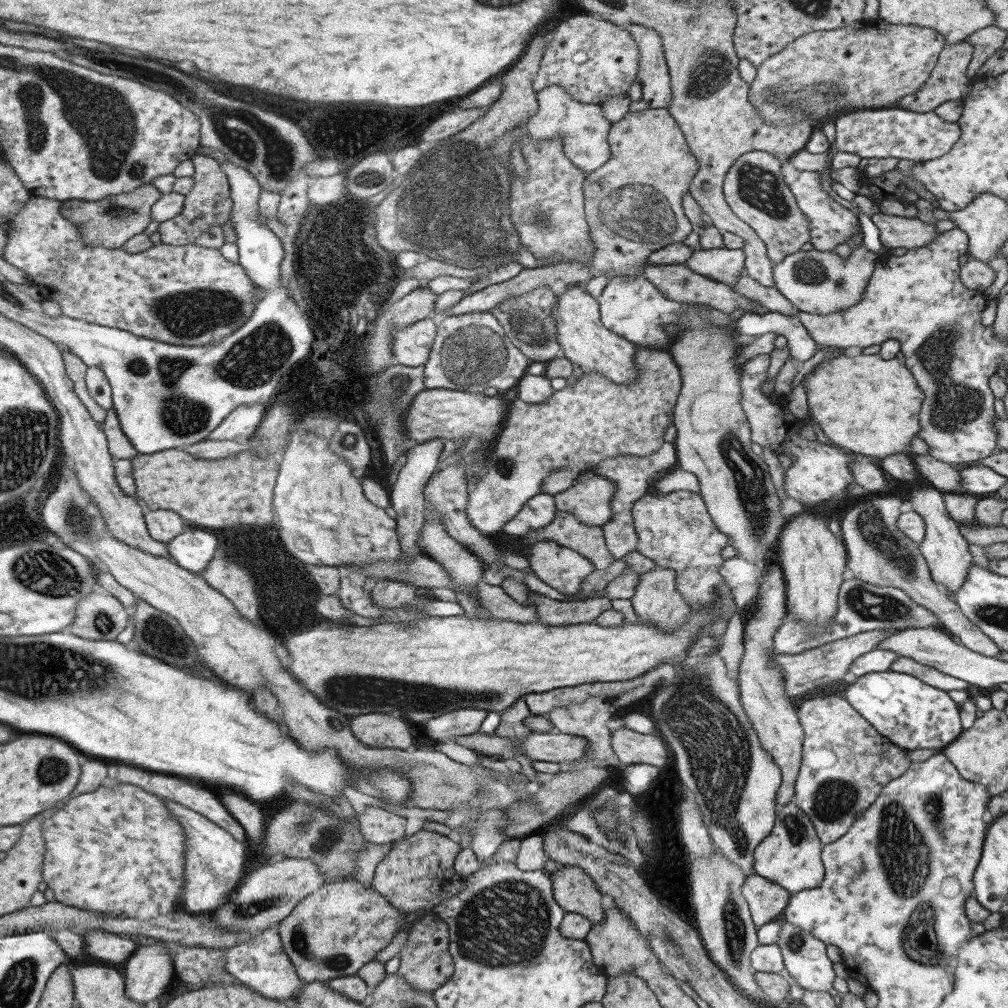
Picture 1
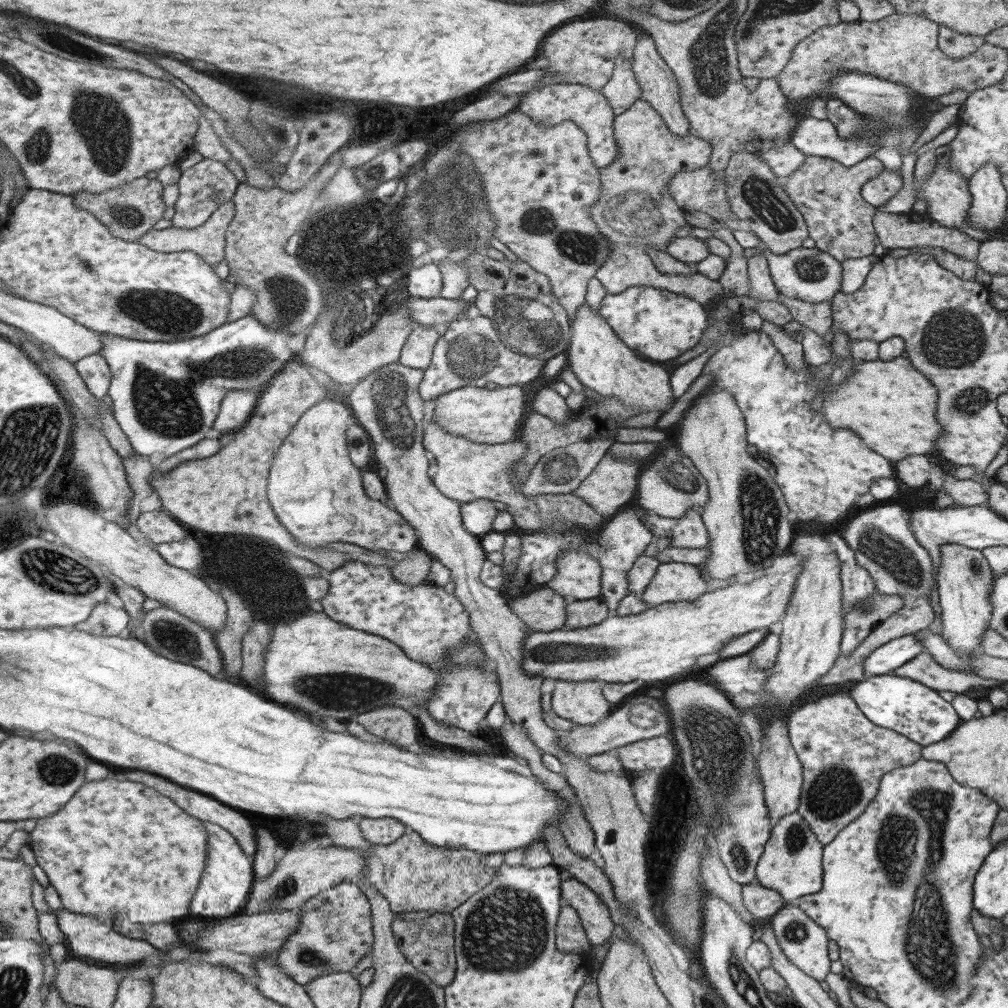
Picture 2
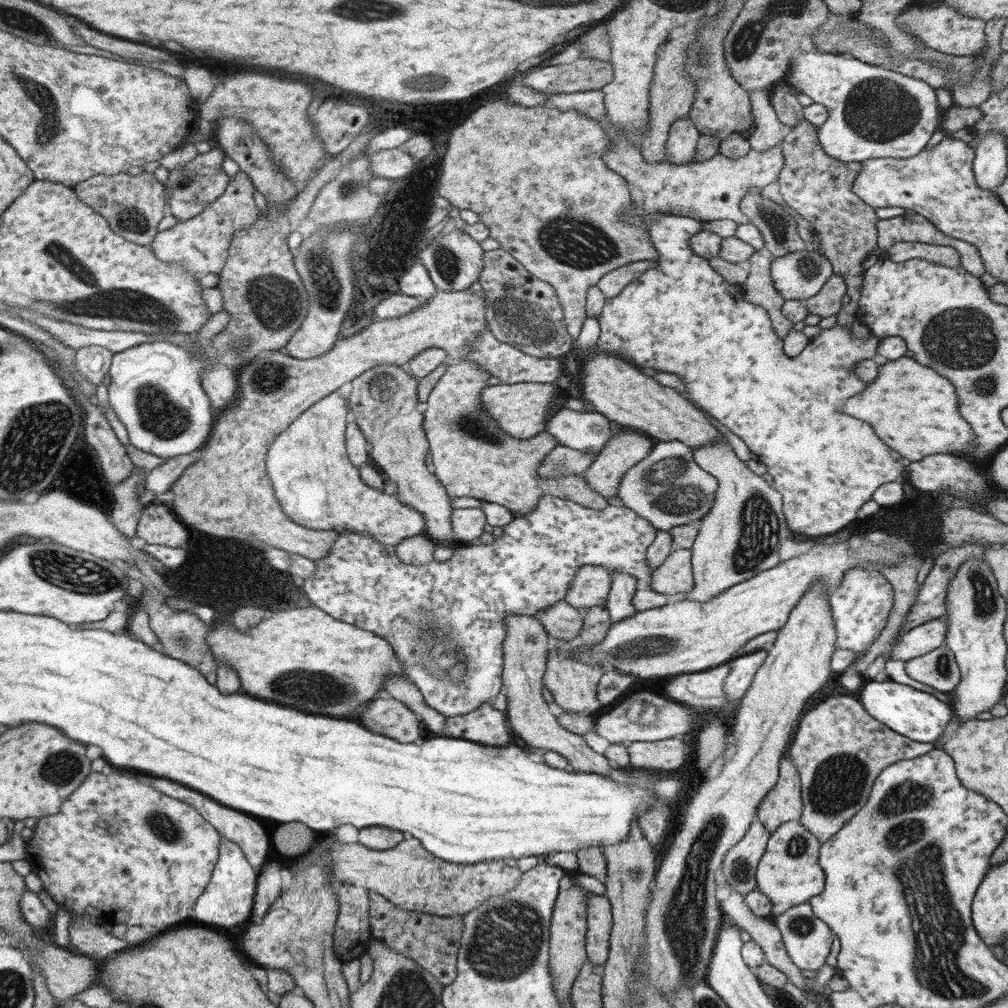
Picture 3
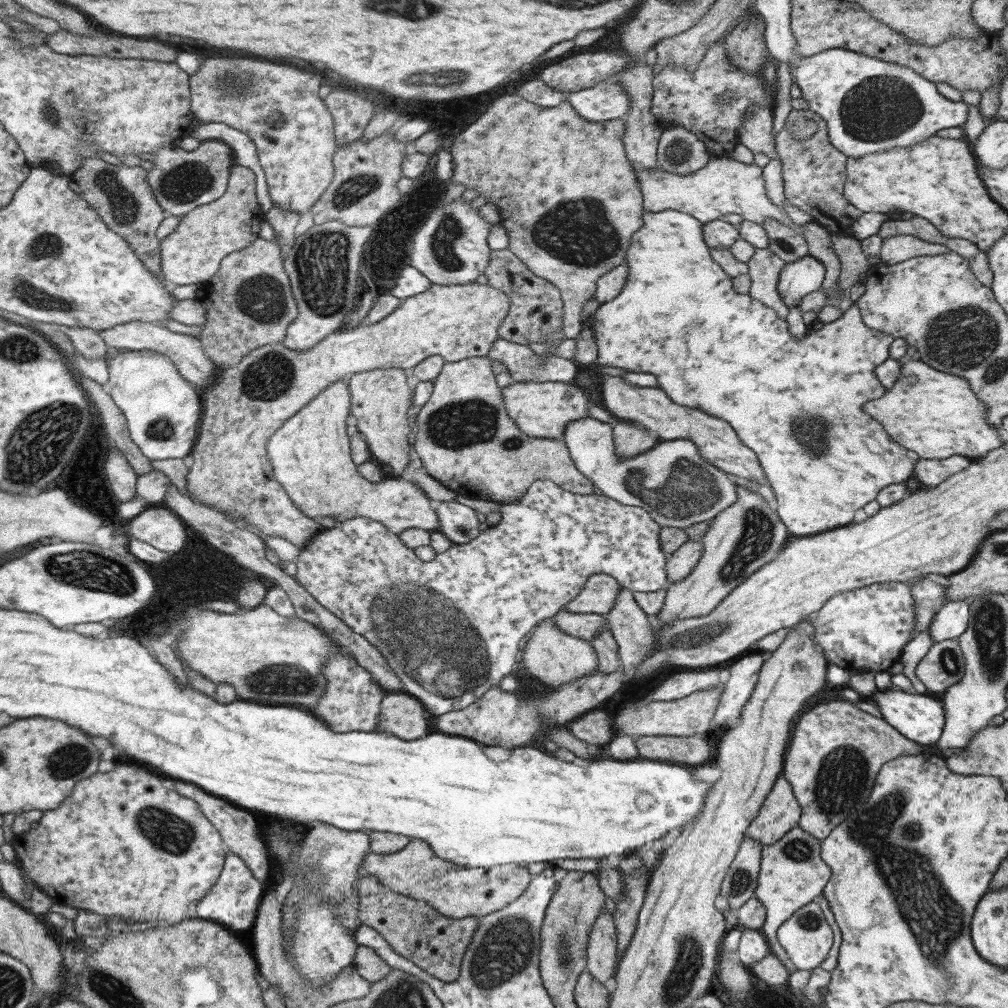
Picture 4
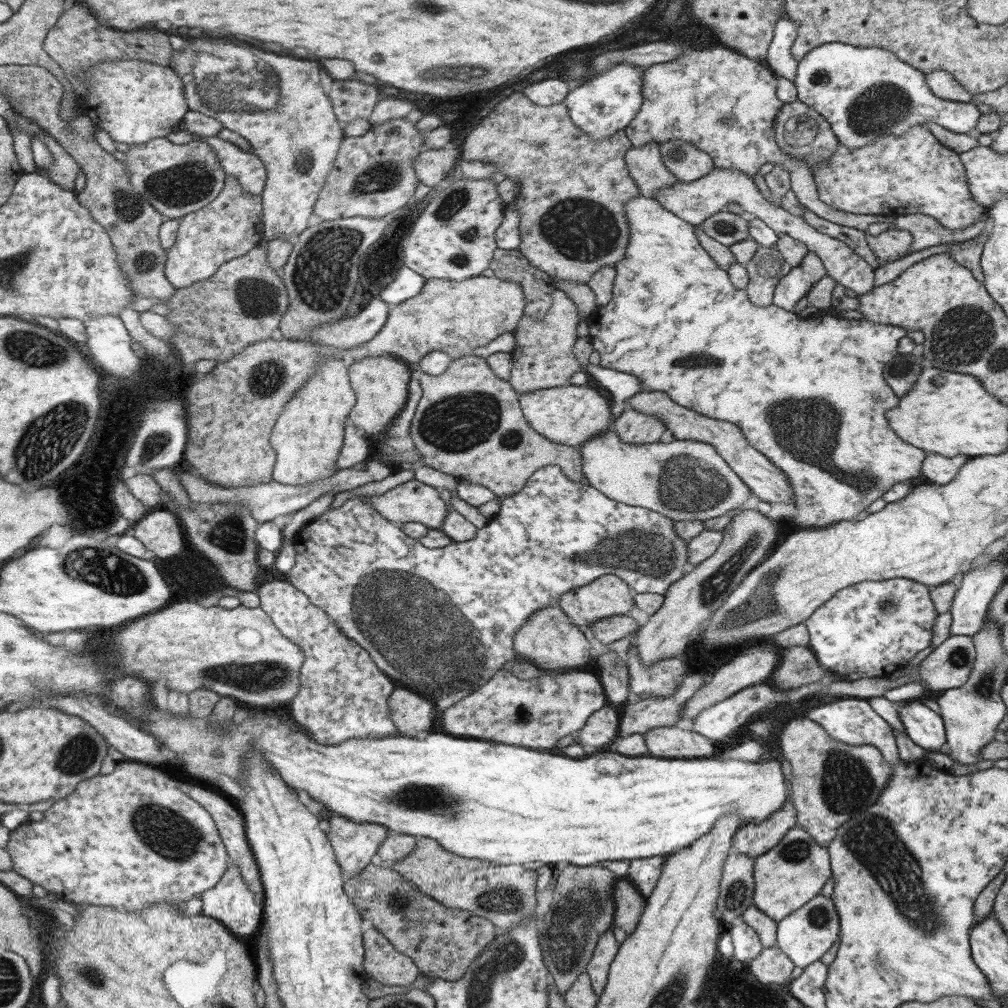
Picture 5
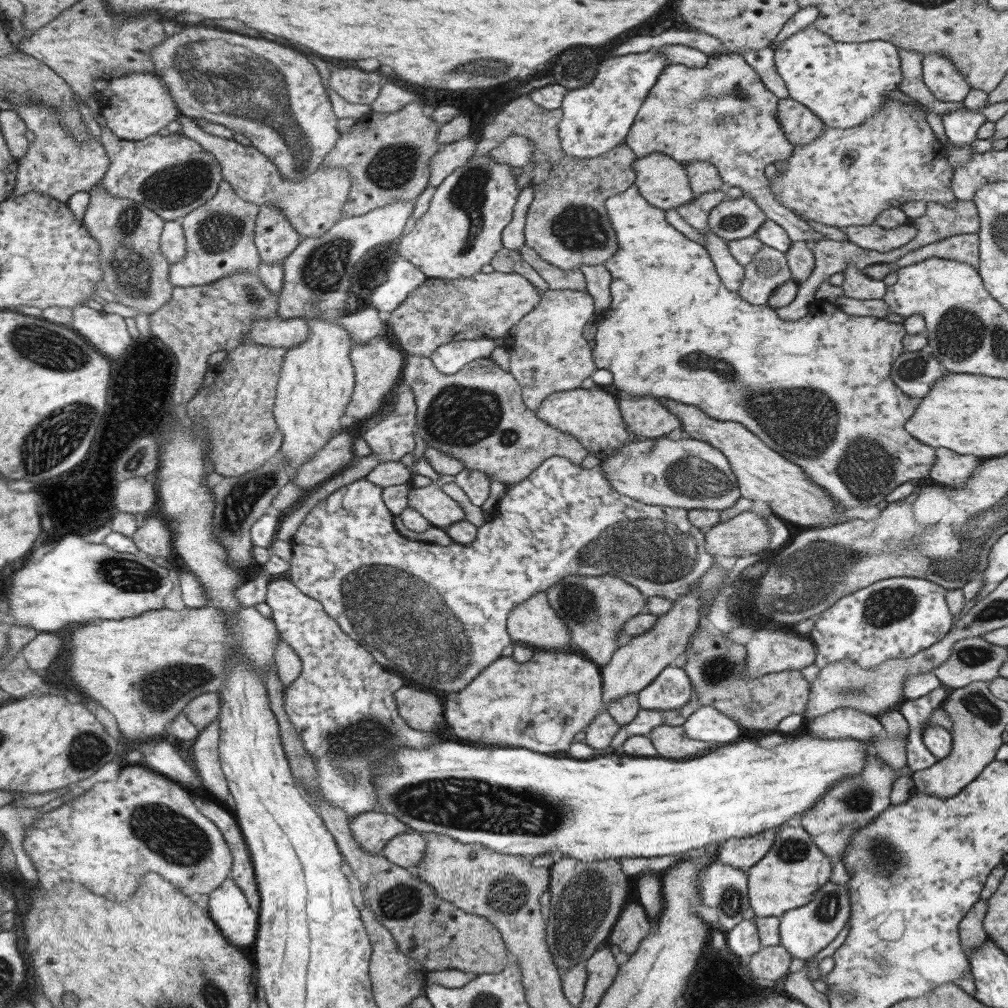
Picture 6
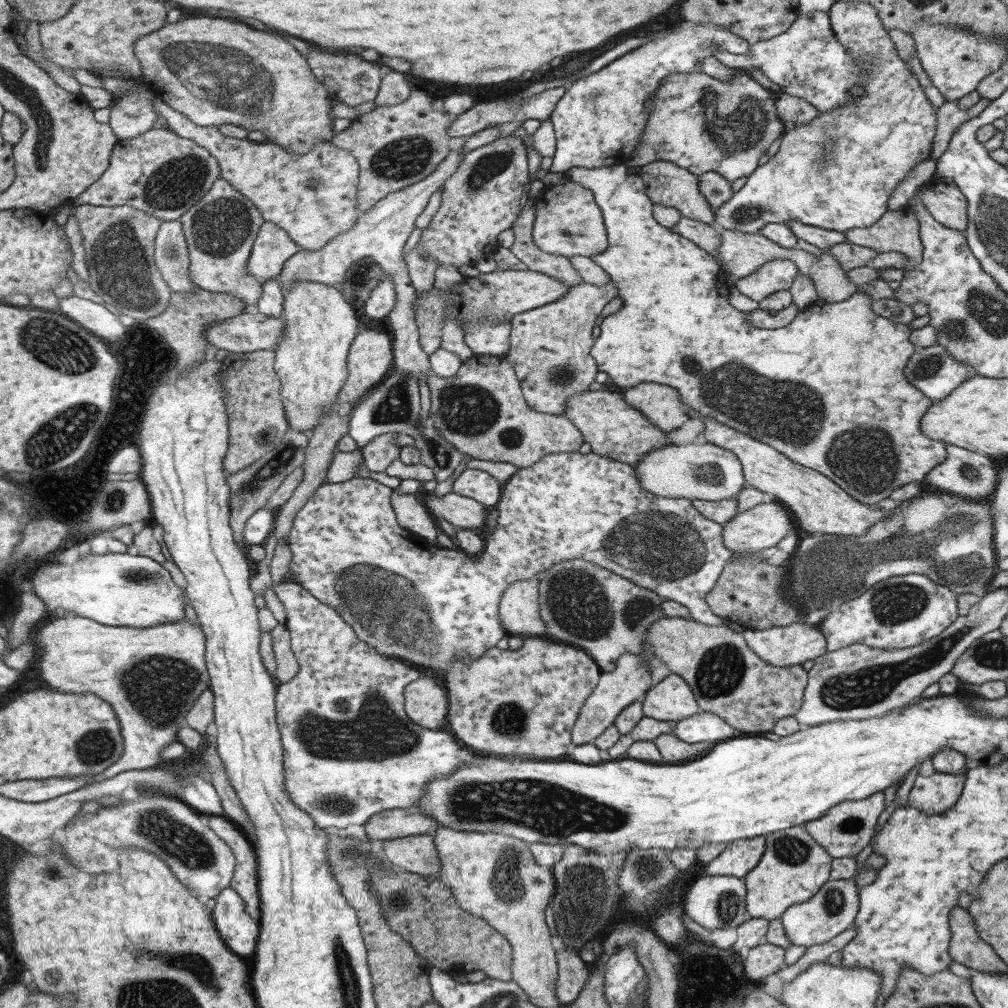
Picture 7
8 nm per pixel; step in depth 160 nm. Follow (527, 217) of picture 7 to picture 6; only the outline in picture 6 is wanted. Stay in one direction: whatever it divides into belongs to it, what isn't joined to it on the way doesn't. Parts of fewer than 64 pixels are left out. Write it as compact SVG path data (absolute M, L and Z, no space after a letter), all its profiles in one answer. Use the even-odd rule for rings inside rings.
M524 244L519 248L518 253L522 260L527 262L537 274L548 284L549 289L553 290L572 290L583 291L585 290L584 276L580 270L560 270L551 264L539 259L531 248Z

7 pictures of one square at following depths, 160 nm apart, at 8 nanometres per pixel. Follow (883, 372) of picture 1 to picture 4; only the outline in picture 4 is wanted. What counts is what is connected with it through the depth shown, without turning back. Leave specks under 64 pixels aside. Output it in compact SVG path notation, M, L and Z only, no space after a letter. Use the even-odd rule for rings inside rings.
M918 360L899 367L897 382L877 400L863 404L863 412L875 418L899 446L915 452L919 459L944 459L961 455L970 459L1001 446L997 427L986 423L982 402L977 402L963 378L929 368Z

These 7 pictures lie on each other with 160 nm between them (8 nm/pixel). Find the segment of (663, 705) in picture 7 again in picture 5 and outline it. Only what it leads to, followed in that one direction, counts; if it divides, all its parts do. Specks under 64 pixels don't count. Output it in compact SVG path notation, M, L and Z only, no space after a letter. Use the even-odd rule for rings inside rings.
M629 645L625 666L628 672L629 691L632 698L669 698L679 682L689 673L689 667L676 657L658 660L651 666L641 665L636 648Z

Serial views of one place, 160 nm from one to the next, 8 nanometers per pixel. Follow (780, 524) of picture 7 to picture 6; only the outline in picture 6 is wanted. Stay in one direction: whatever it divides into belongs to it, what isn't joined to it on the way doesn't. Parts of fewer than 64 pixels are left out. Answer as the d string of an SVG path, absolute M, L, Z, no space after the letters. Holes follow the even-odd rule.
M751 511L742 512L703 530L706 553L741 557L763 551L768 546L767 529L763 517Z

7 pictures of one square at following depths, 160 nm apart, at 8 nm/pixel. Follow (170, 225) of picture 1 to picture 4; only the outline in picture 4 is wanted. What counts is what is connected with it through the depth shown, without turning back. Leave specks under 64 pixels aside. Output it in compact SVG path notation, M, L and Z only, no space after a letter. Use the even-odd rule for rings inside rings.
M207 140L193 151L183 151L175 144L152 153L155 165L148 172L148 181L155 192L155 198L162 204L163 211L183 217L201 205L217 201L225 191L227 174L230 174L231 150L224 142Z

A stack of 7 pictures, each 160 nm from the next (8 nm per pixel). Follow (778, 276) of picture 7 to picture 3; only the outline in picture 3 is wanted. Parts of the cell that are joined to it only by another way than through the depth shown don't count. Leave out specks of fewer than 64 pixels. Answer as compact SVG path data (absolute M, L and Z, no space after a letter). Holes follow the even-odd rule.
M762 254L751 256L747 262L748 273L741 284L742 299L760 306L767 313L775 335L783 339L793 323L781 314L780 308L785 300L773 286L769 272L771 262Z

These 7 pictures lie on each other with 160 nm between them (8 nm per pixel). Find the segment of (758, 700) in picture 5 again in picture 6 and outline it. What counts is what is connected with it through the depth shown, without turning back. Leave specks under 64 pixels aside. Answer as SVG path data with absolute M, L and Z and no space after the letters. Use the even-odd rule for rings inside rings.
M698 706L681 726L687 738L703 742L727 744L741 734L741 727L732 718L711 706Z

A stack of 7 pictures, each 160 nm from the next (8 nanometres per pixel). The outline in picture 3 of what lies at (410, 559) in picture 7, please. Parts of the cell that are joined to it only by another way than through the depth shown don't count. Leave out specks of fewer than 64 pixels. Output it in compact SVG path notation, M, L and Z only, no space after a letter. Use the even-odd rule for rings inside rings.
M542 494L536 502L536 507L527 514L515 515L511 522L508 522L503 528L503 536L493 539L489 545L481 544L476 540L469 544L461 545L453 549L451 558L443 562L433 560L421 566L412 564L403 564L395 555L393 548L379 544L368 534L357 534L356 532L344 531L338 533L338 537L331 545L328 555L315 560L315 572L310 578L305 578L300 590L311 604L320 608L331 618L353 625L355 628L366 630L383 638L394 650L396 660L400 662L403 677L413 684L418 692L422 695L426 706L432 710L437 710L444 717L459 716L479 708L483 703L492 703L497 697L502 687L502 642L505 638L504 618L507 615L525 615L533 617L535 613L546 609L554 602L564 598L567 587L573 580L574 572L583 565L600 566L609 572L617 571L635 577L636 580L643 580L650 583L651 570L646 565L646 548L654 539L656 529L650 522L641 518L636 512L625 506L607 505L603 510L591 510L580 503L571 502L570 500L557 498L551 494Z

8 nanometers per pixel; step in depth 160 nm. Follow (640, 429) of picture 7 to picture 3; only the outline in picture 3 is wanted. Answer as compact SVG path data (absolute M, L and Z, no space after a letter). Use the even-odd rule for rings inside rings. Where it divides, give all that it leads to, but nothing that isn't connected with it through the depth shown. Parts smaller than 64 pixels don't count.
M520 382L517 384L503 384L482 388L479 400L482 409L497 423L498 429L513 438L531 438L543 432L546 420L550 414L564 406L566 396L557 395L555 385L551 383Z

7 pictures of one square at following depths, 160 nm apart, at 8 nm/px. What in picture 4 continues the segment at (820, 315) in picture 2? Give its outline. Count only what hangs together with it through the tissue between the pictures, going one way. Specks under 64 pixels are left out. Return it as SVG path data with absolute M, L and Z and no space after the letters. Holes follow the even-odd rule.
M829 234L832 250L840 263L840 270L836 272L836 286L846 295L849 288L858 282L860 274L867 269L867 260L861 250L861 242L853 236L837 236Z

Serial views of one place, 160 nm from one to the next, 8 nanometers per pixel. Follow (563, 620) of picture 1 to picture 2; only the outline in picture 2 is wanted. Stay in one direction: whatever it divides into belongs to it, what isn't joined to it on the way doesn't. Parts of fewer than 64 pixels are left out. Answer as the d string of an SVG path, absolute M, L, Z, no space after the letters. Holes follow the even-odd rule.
M600 597L569 600L565 605L565 620L563 628L587 628L599 624L608 616L608 608Z

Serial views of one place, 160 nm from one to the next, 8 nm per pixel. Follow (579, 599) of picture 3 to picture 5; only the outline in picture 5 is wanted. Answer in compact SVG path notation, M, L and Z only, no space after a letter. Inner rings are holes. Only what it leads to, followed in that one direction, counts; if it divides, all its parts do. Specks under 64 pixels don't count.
M602 574L583 586L573 587L568 589L565 594L562 594L555 606L559 607L578 628L589 628L592 622L598 621L600 618L622 615L628 610L631 610L634 600L633 592L628 587L628 584L621 580L618 575Z

